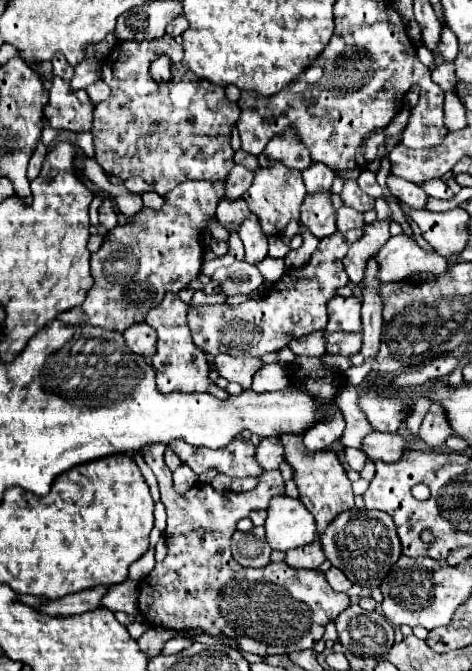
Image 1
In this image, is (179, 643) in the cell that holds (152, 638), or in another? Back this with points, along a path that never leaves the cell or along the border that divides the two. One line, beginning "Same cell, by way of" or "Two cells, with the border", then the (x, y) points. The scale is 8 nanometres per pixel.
Two cells, with the border (161, 655), (164, 646), (167, 643), (169, 643), (169, 641), (172, 638), (179, 636)

